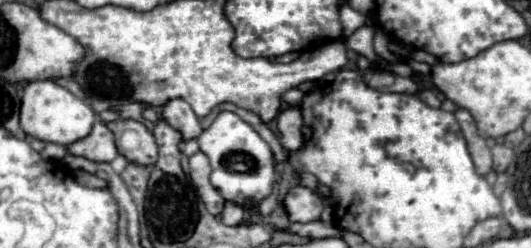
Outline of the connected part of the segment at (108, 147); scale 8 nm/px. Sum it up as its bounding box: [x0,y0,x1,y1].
[66,120,118,162]

